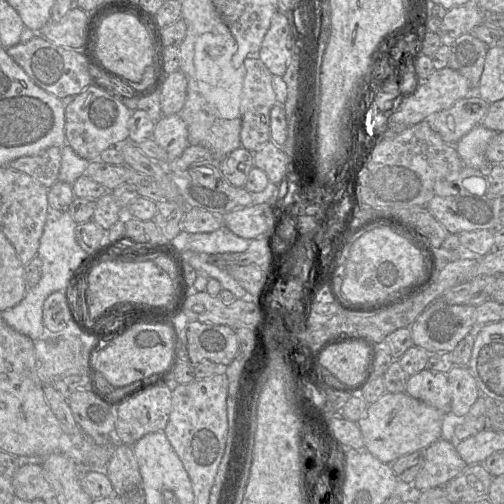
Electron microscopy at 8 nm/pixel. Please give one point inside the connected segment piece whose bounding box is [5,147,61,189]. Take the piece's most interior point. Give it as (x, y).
(44, 167)

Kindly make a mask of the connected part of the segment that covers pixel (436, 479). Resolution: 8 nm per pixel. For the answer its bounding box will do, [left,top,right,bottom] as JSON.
[414,438,467,491]

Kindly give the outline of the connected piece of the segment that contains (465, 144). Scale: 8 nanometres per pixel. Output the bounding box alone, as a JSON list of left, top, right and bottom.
[455,124,498,171]

